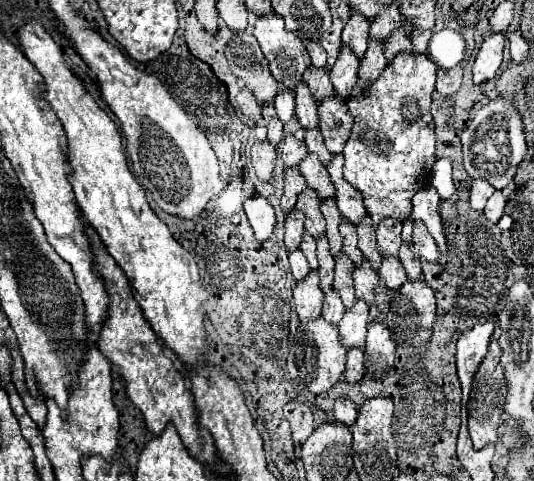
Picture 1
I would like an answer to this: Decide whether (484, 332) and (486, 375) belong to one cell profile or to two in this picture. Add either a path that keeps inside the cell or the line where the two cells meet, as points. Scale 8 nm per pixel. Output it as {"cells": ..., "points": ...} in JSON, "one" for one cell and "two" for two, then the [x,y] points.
{"cells":"two","points":[[468,415],[467,402],[472,390],[472,381],[476,371],[479,369],[480,363],[489,353],[489,344],[493,337]]}

